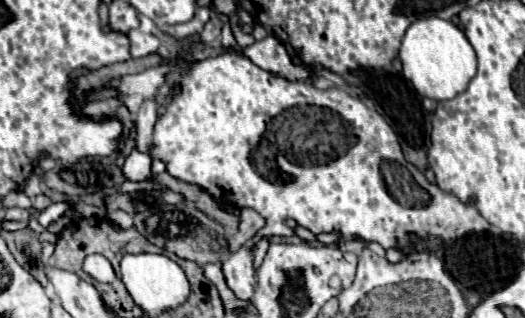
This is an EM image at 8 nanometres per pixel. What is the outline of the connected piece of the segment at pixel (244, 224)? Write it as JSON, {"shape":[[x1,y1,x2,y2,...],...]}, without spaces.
{"shape":[[244,208,240,212,240,228,236,234,230,236,230,250,236,252,246,240,250,240,260,228,264,228,264,224,266,220,258,212,254,212,252,208]]}

